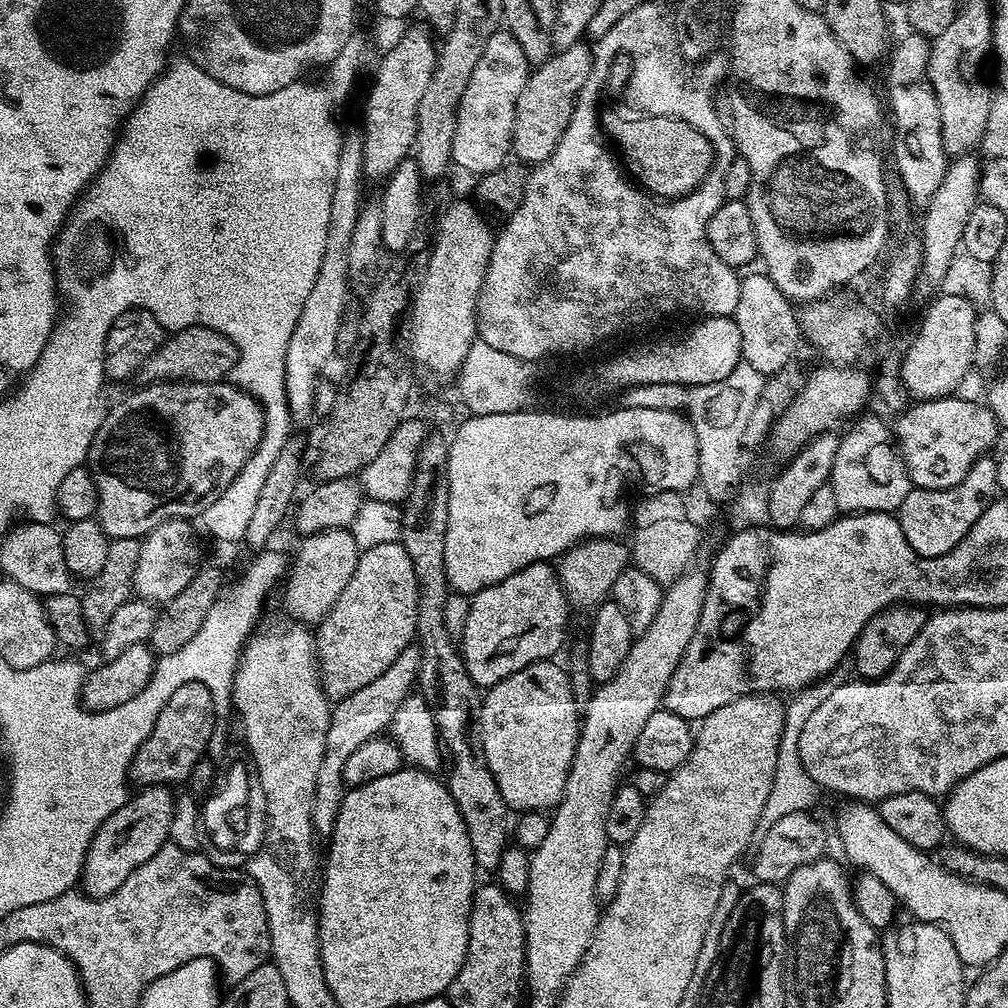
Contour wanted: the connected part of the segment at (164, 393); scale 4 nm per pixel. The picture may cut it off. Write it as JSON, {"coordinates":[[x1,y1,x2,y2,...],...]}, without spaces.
{"coordinates":[[161,380,159,382,148,382,137,392,132,392,121,404,112,404,108,415,104,417,98,434,94,434,94,442,88,451,86,467,92,473,92,481,96,487,96,514,95,519,102,526,102,530,109,538,130,538,140,540,148,532,164,520,188,520,189,518,200,518,203,512,214,502,223,491,235,481,235,476,246,466,246,462,255,452,264,436,264,409,249,392,243,392,231,382,198,382,197,380]]}

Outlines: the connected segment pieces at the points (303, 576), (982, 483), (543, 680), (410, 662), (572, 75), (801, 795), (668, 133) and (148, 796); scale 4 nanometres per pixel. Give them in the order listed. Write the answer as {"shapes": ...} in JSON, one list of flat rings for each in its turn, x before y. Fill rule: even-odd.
{"shapes":[[[348,528,326,529,303,537,300,549,290,560,284,584,284,608,293,621,305,626,319,625,325,614,338,602,360,561,362,551]],[[991,455,980,456,974,466,958,482,958,486,946,490,926,490,913,487,906,494,902,506,898,510,898,519,902,526,902,534,906,534,906,542,916,555,944,556,947,551,953,550,962,538,982,518,982,514,998,498,998,470,995,459]],[[552,660,534,662,483,693,478,704,478,744,509,809,517,813,555,809,566,790,566,778,580,737,581,719,576,699,572,697,568,673]],[[409,646,406,650,402,650,402,654,398,654,398,658,394,658,394,662,390,662,385,672,378,674,378,678,374,678,374,682,369,682,368,685,362,686,362,690,354,690,354,694,335,701,330,726,326,730,326,750,322,758,322,766,318,766,318,778,314,786,312,831,317,837,331,837,336,825,346,791,342,778,346,758,350,758,350,754,354,754,354,750,358,750,362,742,370,742,391,725,394,714,398,712,398,706,402,706,407,696,413,695,419,671,420,649]],[[584,42,553,51,543,64,535,65,529,71,526,86,522,86,522,94,518,94,518,106,514,106,511,155,519,163,535,166,554,154,566,126,570,126,576,95,582,86,586,86,593,71,594,52]],[[842,663,827,676,816,681,811,688,805,688,795,693,789,699,792,701,787,701,784,709,784,729,778,746,778,766,775,770,775,782,774,786,771,787,769,797,766,798,762,814,759,816,758,826,756,827,757,837,765,836,771,826,774,826,774,822,778,822,778,819,784,818,787,814,812,810,811,807,820,795,820,789,810,778,810,774,806,773,805,767,802,766,802,758,799,754,799,739,802,738,802,729,806,726,810,714,814,714,814,710,818,710,818,706,822,706,822,702,826,702,826,698,830,698,830,694,834,694,834,690,839,684,847,684,849,679,849,665]],[[603,113,600,125,614,136,631,168,629,173,648,193,659,199,680,199,704,180,713,162,712,144,686,122,672,116,639,115,630,120]],[[144,786,137,792,140,793,129,795,123,806,107,816,94,834,84,859,82,891,85,896,102,898,106,894,114,894,114,890,118,890,118,886,122,886,122,882,126,882,126,878,142,866,142,862,150,862,150,858,154,858,154,854,169,843,173,789,168,786]]]}

